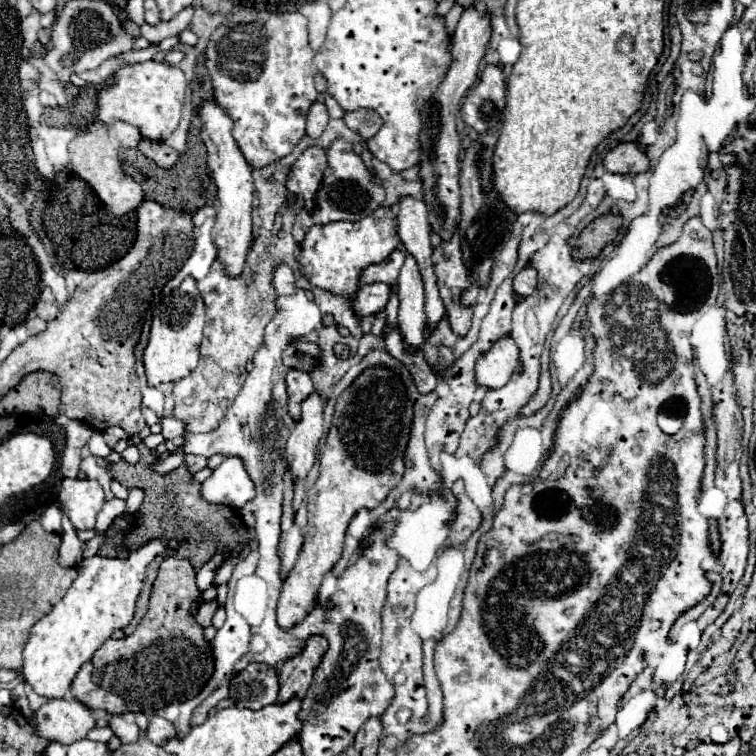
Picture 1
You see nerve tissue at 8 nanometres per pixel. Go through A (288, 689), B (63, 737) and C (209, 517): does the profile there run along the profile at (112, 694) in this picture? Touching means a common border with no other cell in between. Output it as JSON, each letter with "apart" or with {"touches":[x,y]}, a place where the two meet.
{"A":"apart","B":{"touches":[83,704]},"C":{"touches":[154,580]}}

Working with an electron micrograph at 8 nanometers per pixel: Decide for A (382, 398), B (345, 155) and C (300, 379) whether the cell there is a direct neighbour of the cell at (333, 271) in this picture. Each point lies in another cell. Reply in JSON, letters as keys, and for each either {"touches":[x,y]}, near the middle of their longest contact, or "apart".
{"A":"apart","B":{"touches":[338,220]},"C":"apart"}

